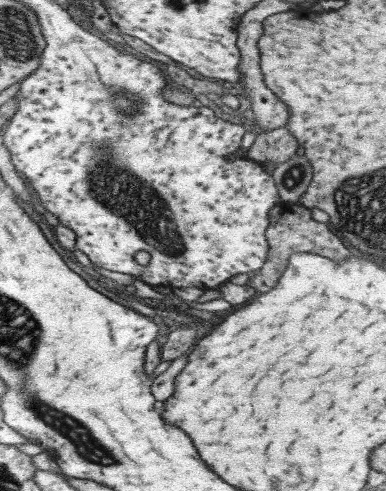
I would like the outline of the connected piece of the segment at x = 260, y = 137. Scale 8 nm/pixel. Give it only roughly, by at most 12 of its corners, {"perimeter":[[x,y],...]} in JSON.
{"perimeter":[[283,125],[257,134],[245,157],[276,165],[296,152]]}

